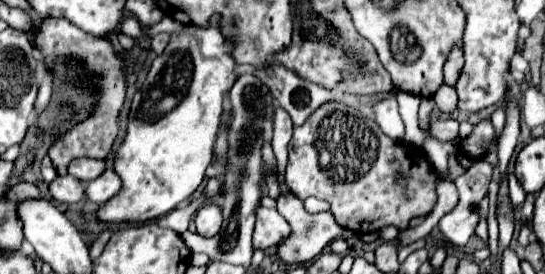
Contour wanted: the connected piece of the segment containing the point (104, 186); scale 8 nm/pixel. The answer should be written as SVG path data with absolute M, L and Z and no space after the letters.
M108 155L104 173L98 175L94 181L86 183L86 199L100 205L102 201L108 201L110 197L114 197L114 193L118 193L120 187L122 187L122 181L112 169L112 155Z

